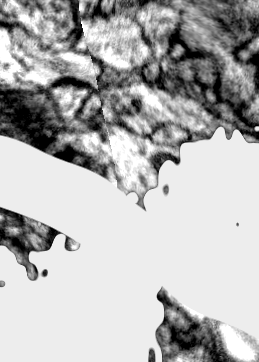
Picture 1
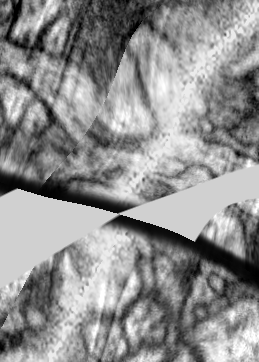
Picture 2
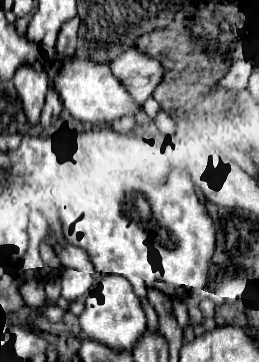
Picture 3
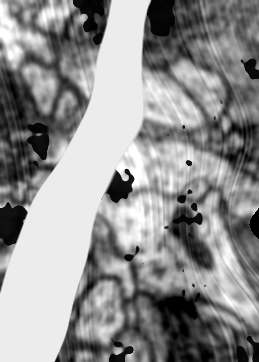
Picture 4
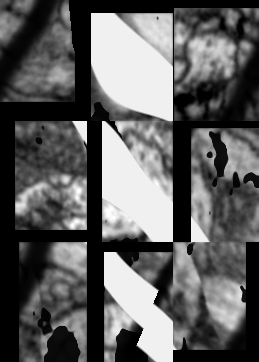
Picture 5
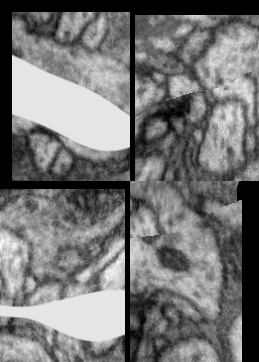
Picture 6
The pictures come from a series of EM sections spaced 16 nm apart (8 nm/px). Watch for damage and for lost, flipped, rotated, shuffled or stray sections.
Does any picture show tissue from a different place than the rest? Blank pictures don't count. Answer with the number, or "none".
none

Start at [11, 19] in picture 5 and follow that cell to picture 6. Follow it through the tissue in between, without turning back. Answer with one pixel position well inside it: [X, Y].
[10, 253]

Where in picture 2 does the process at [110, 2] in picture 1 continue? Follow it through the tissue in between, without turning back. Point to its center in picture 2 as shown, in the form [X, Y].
[53, 43]

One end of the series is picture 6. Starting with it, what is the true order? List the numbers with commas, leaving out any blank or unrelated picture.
6, 1, 2, 4, 3, 5

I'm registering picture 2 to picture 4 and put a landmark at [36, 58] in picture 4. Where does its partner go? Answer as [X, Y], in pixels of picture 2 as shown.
[9, 71]

